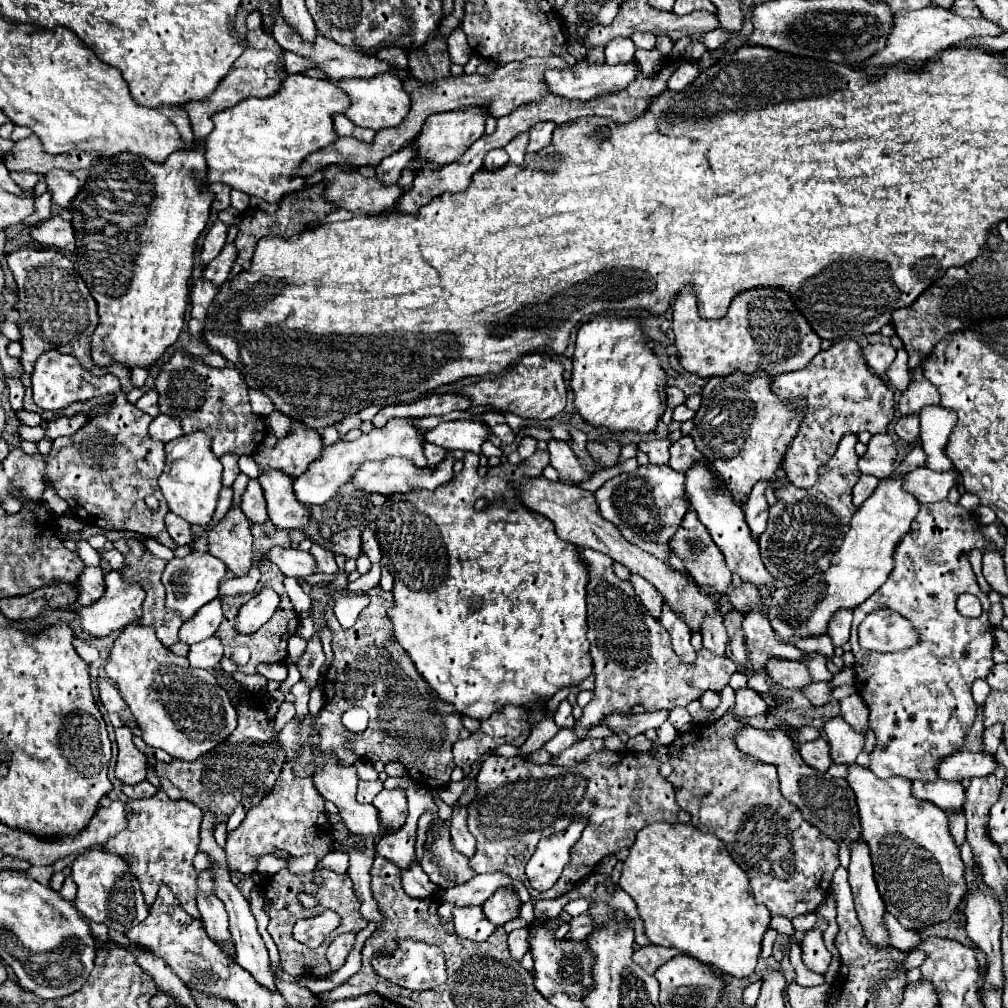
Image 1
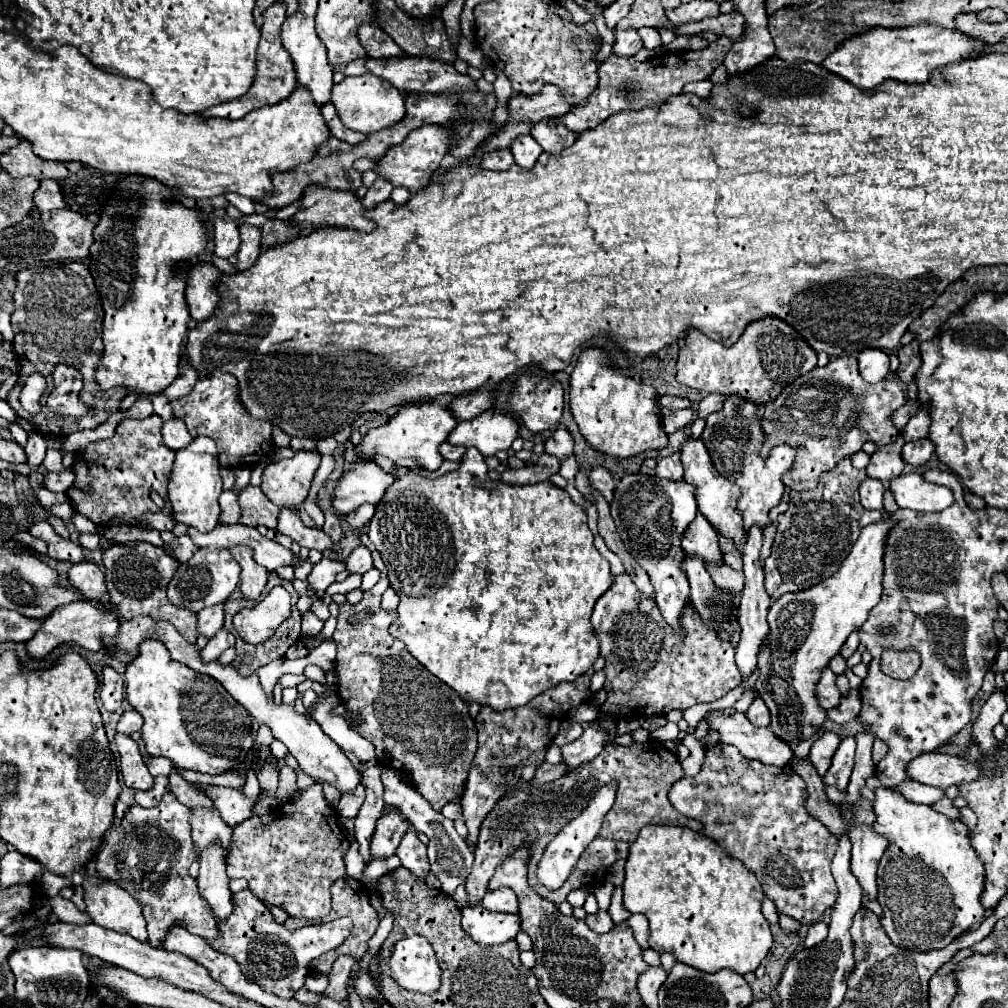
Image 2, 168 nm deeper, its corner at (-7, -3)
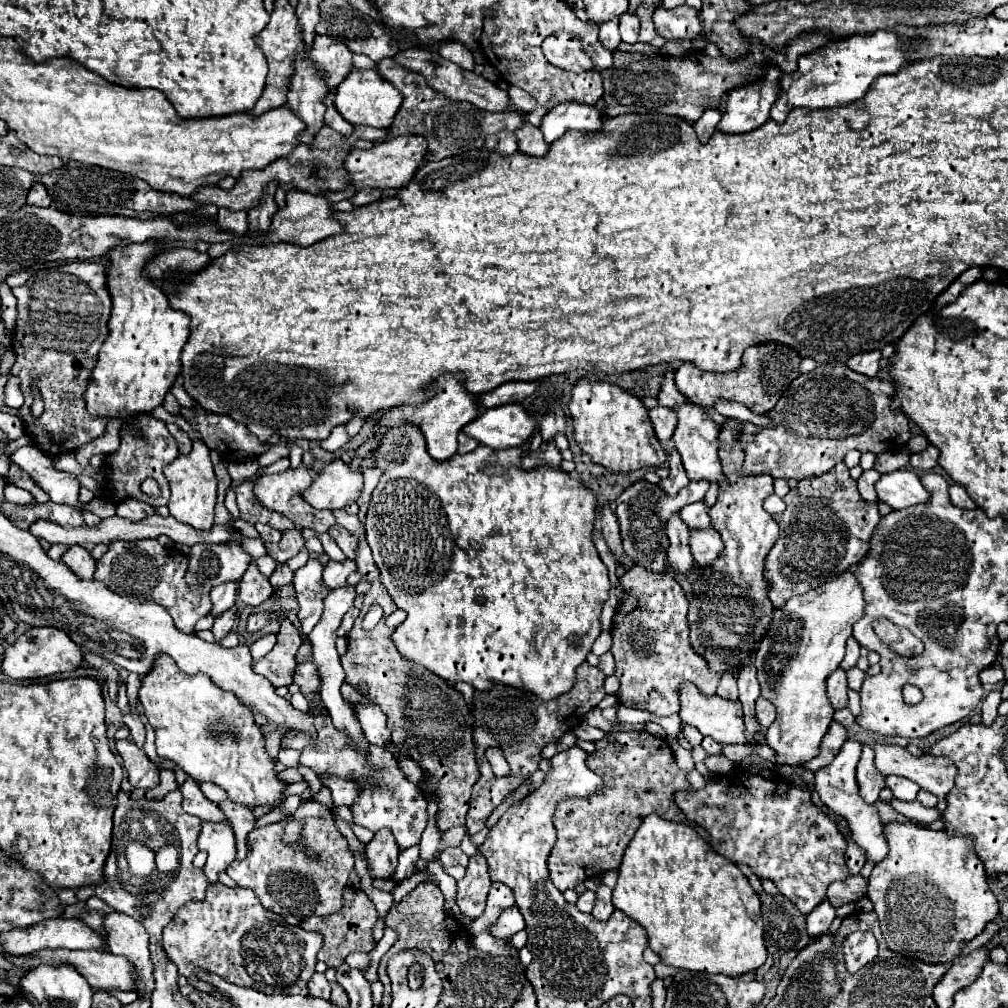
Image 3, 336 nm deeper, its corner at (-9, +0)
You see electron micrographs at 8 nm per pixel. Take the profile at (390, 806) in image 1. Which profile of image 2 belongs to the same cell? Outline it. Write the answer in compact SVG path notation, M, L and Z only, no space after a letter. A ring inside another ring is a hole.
M390 813L386 817L380 817L376 823L376 833L372 835L372 857L374 859L386 859L392 857L400 839L406 833L408 823L402 815Z

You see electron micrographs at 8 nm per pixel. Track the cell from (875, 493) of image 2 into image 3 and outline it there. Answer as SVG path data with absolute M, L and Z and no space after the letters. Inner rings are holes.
M866 470L860 478L858 478L858 492L866 502L878 502L878 494L874 490L874 484L878 482L882 474L878 474L878 470Z

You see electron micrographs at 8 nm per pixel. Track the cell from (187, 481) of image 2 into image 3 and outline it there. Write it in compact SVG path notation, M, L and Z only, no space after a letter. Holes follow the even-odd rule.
M194 440L192 452L180 454L172 464L168 464L164 468L164 476L168 478L172 492L168 502L170 514L198 530L210 530L214 524L214 506L216 506L216 474L210 460L210 448L202 440Z

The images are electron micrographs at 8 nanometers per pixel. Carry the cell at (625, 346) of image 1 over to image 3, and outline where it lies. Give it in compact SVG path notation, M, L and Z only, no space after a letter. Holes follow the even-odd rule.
M580 380L572 390L568 410L574 420L576 442L582 452L590 454L592 462L602 464L612 472L630 472L642 466L662 466L668 460L668 454L654 434L648 408L628 390L610 382Z

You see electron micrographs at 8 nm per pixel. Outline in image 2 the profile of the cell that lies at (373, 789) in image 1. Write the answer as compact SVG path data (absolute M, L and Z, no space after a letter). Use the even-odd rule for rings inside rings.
M358 785L358 787L356 787L356 793L342 793L342 795L340 795L340 803L338 803L336 811L338 811L338 815L342 815L342 817L354 819L356 813L360 811L362 803L364 803L364 787Z

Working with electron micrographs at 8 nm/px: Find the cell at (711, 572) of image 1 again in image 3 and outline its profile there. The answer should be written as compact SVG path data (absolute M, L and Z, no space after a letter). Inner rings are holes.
M696 502L696 504L690 504L690 506L682 508L680 518L684 520L684 524L688 528L712 528L708 508L704 506L704 502Z

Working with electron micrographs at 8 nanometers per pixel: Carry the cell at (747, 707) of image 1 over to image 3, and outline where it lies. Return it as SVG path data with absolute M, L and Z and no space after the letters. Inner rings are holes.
M758 698L756 700L756 720L760 722L762 728L768 728L776 718L776 712L774 712L774 704L768 702L766 698Z

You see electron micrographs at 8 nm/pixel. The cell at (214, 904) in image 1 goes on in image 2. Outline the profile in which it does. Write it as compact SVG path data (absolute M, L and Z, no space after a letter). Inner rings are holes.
M210 845L204 853L200 853L200 873L198 873L198 889L200 895L212 907L216 919L228 919L232 913L232 891L228 887L226 875L226 853L220 845Z

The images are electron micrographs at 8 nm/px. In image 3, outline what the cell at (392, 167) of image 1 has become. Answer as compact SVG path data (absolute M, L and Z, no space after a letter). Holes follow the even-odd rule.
M364 188L360 192L356 192L356 196L352 198L354 206L366 206L366 204L372 204L376 200L382 198L382 192L380 190L374 190L374 188Z

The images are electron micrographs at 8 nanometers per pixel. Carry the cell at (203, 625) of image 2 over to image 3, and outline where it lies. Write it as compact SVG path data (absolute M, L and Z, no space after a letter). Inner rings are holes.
M228 582L228 584L216 586L210 592L210 598L212 598L212 610L210 610L210 614L214 618L218 618L222 612L226 612L228 608L232 608L236 604L236 584Z

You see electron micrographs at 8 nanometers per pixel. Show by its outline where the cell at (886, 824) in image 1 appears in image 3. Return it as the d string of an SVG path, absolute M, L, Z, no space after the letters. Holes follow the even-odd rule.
M888 822L884 824L888 838L888 856L878 862L868 880L868 898L878 914L882 934L890 950L918 958L922 962L948 962L960 954L960 948L984 930L998 914L998 902L988 888L986 868L980 860L972 836L950 836L946 830L932 830L920 822Z

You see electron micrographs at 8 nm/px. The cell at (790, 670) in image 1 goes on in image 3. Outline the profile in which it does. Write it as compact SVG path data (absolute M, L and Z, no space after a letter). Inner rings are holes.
M838 668L826 678L826 692L828 692L828 700L834 706L834 710L840 710L840 708L848 706L846 690L848 690L846 672L842 668Z

